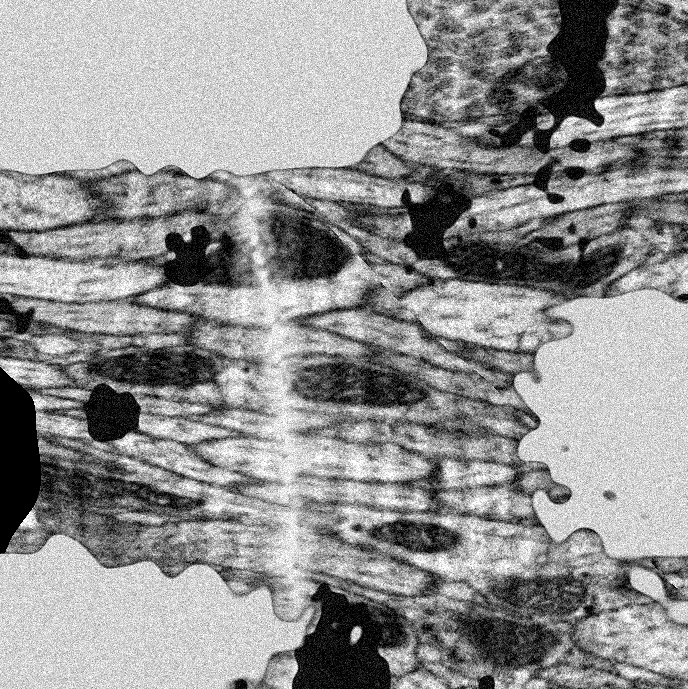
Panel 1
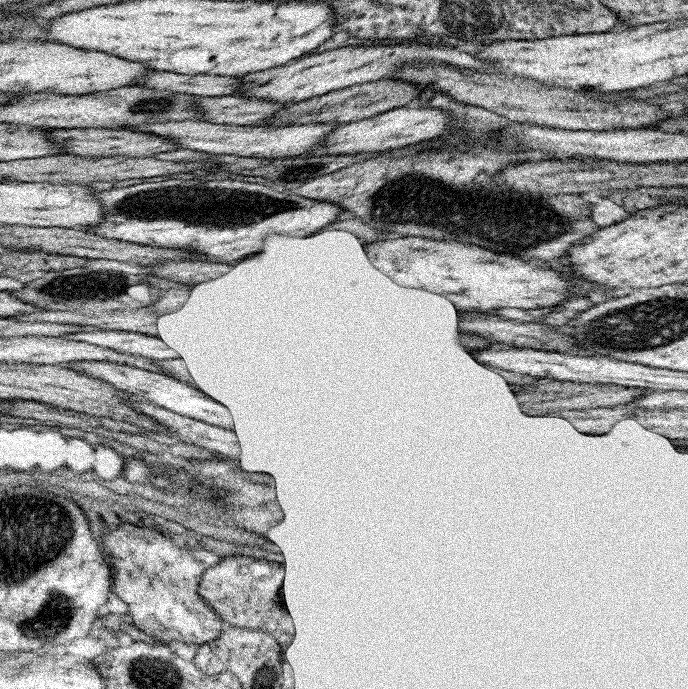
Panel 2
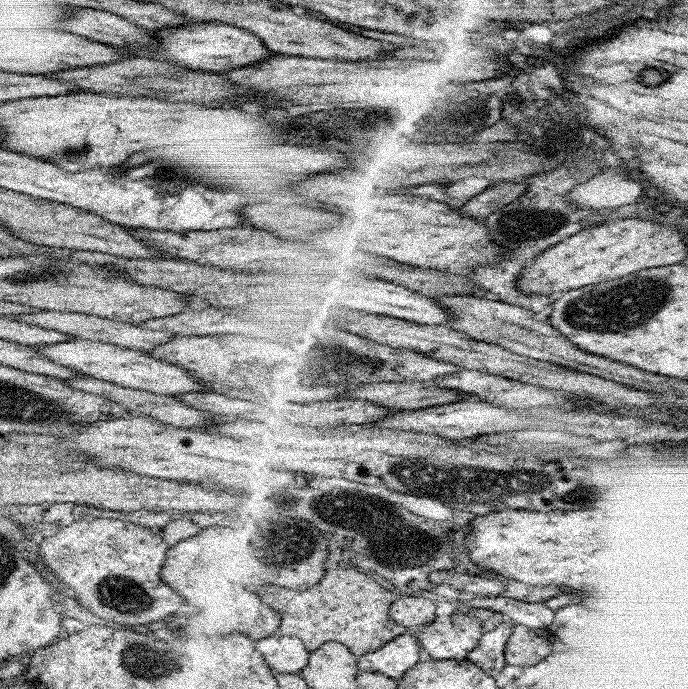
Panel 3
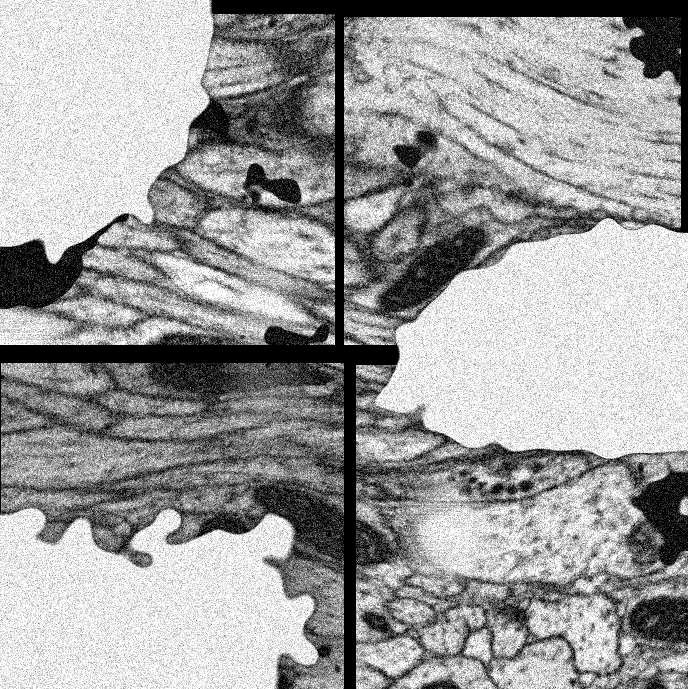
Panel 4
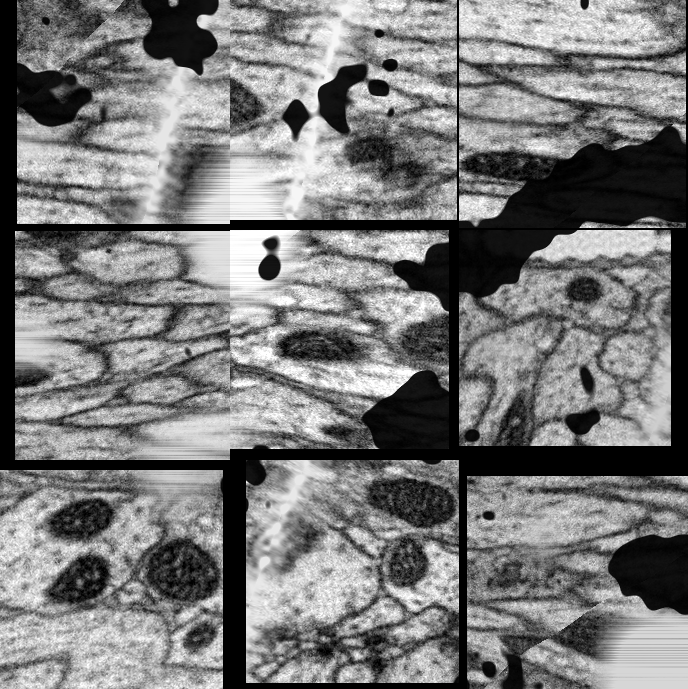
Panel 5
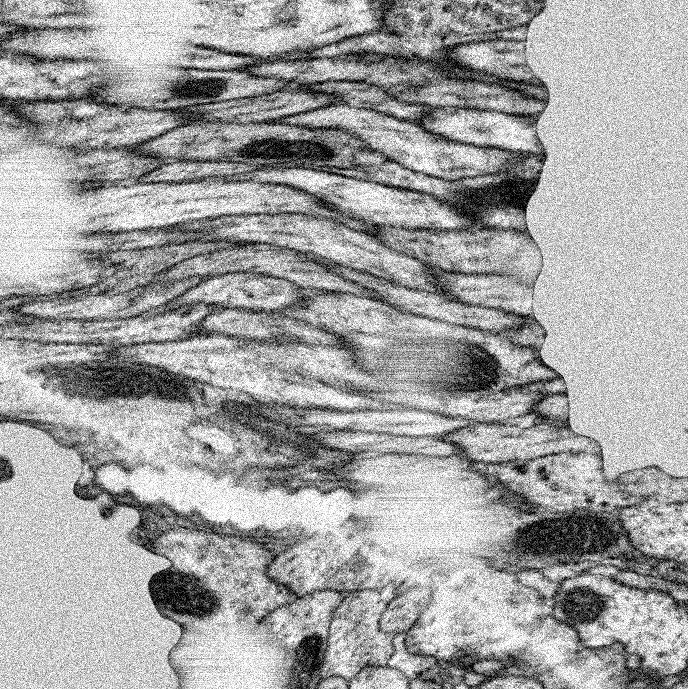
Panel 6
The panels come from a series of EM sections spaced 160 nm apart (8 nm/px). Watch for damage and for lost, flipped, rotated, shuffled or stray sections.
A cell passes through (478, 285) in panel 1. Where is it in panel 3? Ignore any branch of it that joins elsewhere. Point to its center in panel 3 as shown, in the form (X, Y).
(406, 229)

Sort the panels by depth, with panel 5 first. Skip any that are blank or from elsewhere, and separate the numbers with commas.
5, 6, 2, 1, 3, 4

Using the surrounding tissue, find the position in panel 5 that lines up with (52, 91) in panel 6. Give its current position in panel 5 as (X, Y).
(81, 343)

